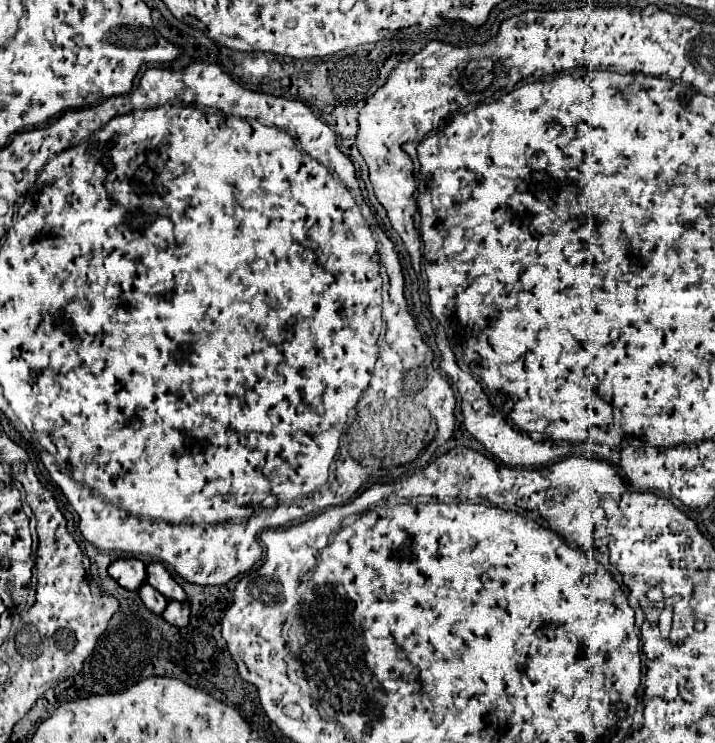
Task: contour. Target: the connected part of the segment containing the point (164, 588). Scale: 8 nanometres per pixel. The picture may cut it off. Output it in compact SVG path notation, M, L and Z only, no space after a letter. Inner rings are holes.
M152 561L148 563L146 567L146 581L158 589L166 599L176 599L176 601L186 601L186 593L184 589L174 581L174 577L168 573L168 569L158 563L158 561Z

